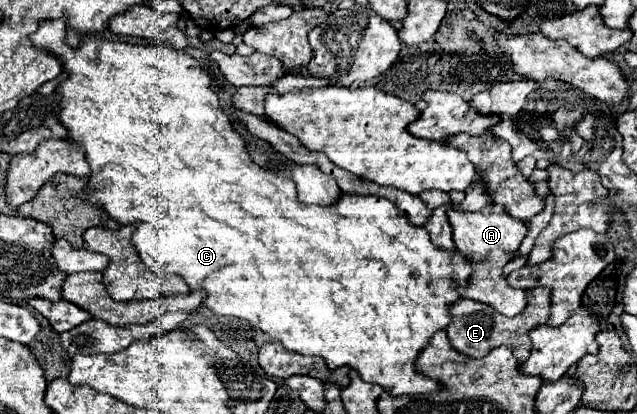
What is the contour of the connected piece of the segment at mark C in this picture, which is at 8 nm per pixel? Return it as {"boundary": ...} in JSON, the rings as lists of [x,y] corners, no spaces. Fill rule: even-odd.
{"boundary":[[[65,18],[59,20],[43,20],[39,24],[39,30],[31,34],[31,42],[37,48],[45,48],[51,54],[57,54],[63,62],[63,68],[69,72],[69,78],[59,84],[57,92],[63,96],[61,100],[61,112],[59,120],[69,128],[69,138],[73,142],[79,142],[85,148],[87,162],[91,166],[89,176],[89,194],[85,196],[89,202],[99,204],[103,210],[109,212],[113,220],[119,224],[135,224],[141,222],[134,232],[131,240],[141,260],[155,272],[171,272],[179,274],[191,290],[203,288],[207,292],[207,298],[203,304],[213,310],[215,314],[225,316],[237,316],[247,320],[251,326],[267,332],[271,338],[279,340],[287,350],[305,354],[305,356],[321,356],[327,362],[329,370],[337,370],[341,366],[351,366],[359,372],[359,376],[365,382],[379,384],[385,388],[393,398],[397,396],[413,396],[413,394],[433,394],[441,388],[437,380],[431,380],[417,372],[415,360],[417,356],[429,346],[429,340],[435,332],[445,330],[451,322],[449,308],[461,300],[457,286],[465,286],[469,282],[469,276],[473,274],[471,262],[457,250],[445,250],[431,242],[429,232],[423,226],[409,224],[401,212],[397,212],[397,206],[391,204],[387,198],[379,196],[363,196],[363,194],[351,194],[341,192],[339,200],[329,206],[307,206],[297,200],[297,188],[289,178],[275,176],[269,170],[263,170],[257,166],[247,150],[243,138],[235,132],[231,120],[219,106],[217,94],[211,90],[211,78],[201,68],[201,64],[187,56],[183,50],[169,50],[161,46],[133,46],[123,42],[109,42],[95,36],[83,36],[79,48],[71,48],[65,44]]]}

